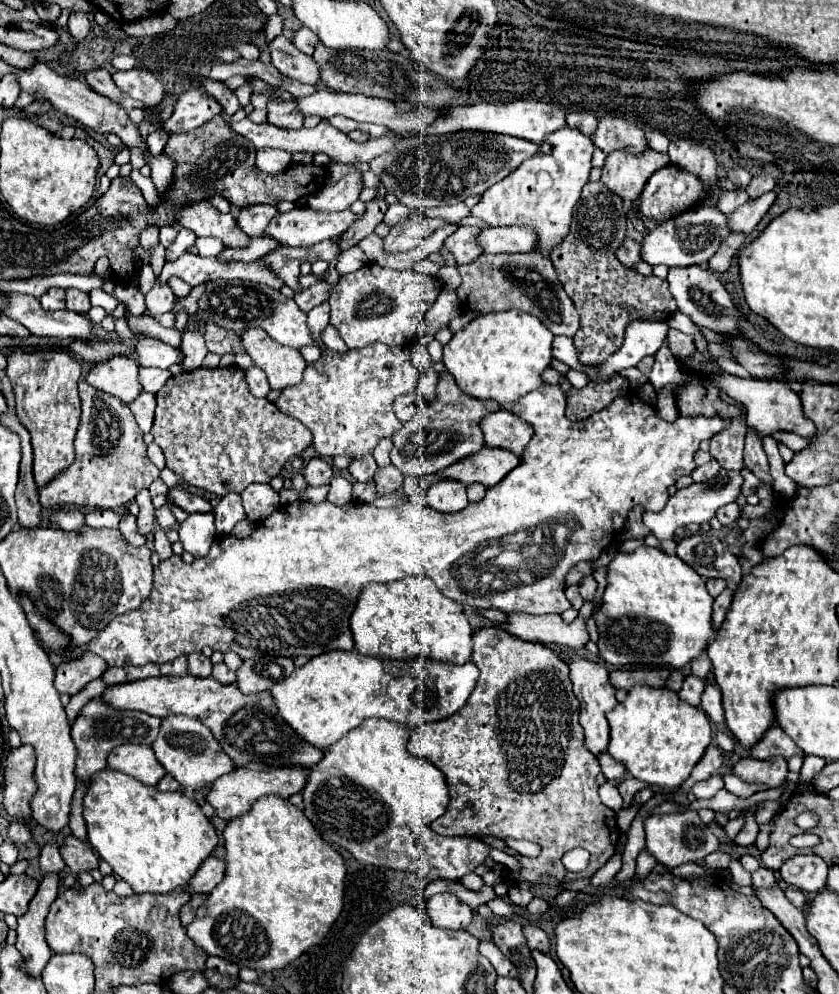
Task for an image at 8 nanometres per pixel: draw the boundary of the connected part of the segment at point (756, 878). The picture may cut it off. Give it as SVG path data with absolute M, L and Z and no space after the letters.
M761 866L759 870L753 872L753 886L775 886L777 884L777 878L771 870L767 870L765 866Z

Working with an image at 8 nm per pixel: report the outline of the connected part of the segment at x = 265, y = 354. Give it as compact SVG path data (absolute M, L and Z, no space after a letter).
M261 328L245 330L241 344L253 364L265 370L271 390L283 390L299 384L305 370L305 360L297 350L277 344L271 336L261 332Z

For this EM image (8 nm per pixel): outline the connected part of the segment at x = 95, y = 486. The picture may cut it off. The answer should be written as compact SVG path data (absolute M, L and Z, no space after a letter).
M85 374L79 378L79 398L83 404L83 414L79 422L79 430L75 436L75 462L65 468L59 476L55 476L49 484L39 488L39 502L47 510L57 508L123 508L127 506L135 494L143 488L149 488L153 480L159 478L157 466L147 458L147 446L143 442L143 432L139 430L131 410L121 400L105 394L91 384L85 382Z

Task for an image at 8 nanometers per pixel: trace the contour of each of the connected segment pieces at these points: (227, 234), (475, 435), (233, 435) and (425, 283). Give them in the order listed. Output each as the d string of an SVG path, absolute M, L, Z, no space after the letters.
M207 200L183 204L177 210L175 220L181 228L189 228L197 236L215 236L223 240L223 244L229 248L245 248L249 244L249 236L239 232L235 216L215 210Z
M447 370L439 372L437 398L433 402L419 400L417 412L409 422L403 422L403 428L393 434L391 464L409 476L423 476L445 470L449 464L479 452L485 448L485 438L479 428L479 422L485 414L501 410L497 400L477 400L453 384L453 376Z
M229 366L229 368L197 368L197 370L191 370L191 372L181 372L177 376L171 376L167 380L165 388L161 392L157 392L157 408L155 408L155 422L153 422L151 434L153 434L153 442L159 444L159 448L163 450L169 470L179 474L189 486L203 488L205 492L217 494L217 496L225 496L229 492L237 492L239 494L253 482L271 482L273 476L281 474L281 468L285 466L287 460L299 456L305 448L311 446L311 432L299 420L293 420L289 416L281 416L281 412L277 412L277 408L273 408L273 404L267 402L265 398L255 398L249 392L249 388L247 388L247 382L243 378L243 370L237 368L237 366Z
M365 264L361 270L343 276L337 282L337 286L333 288L333 292L329 296L329 304L331 304L329 324L339 330L347 348L363 348L373 342L383 342L389 346L405 346L419 334L425 314L437 300L439 292L441 292L441 286L439 286L437 278L425 276L425 274L417 272L415 268L393 270L393 268L383 268L379 264Z

